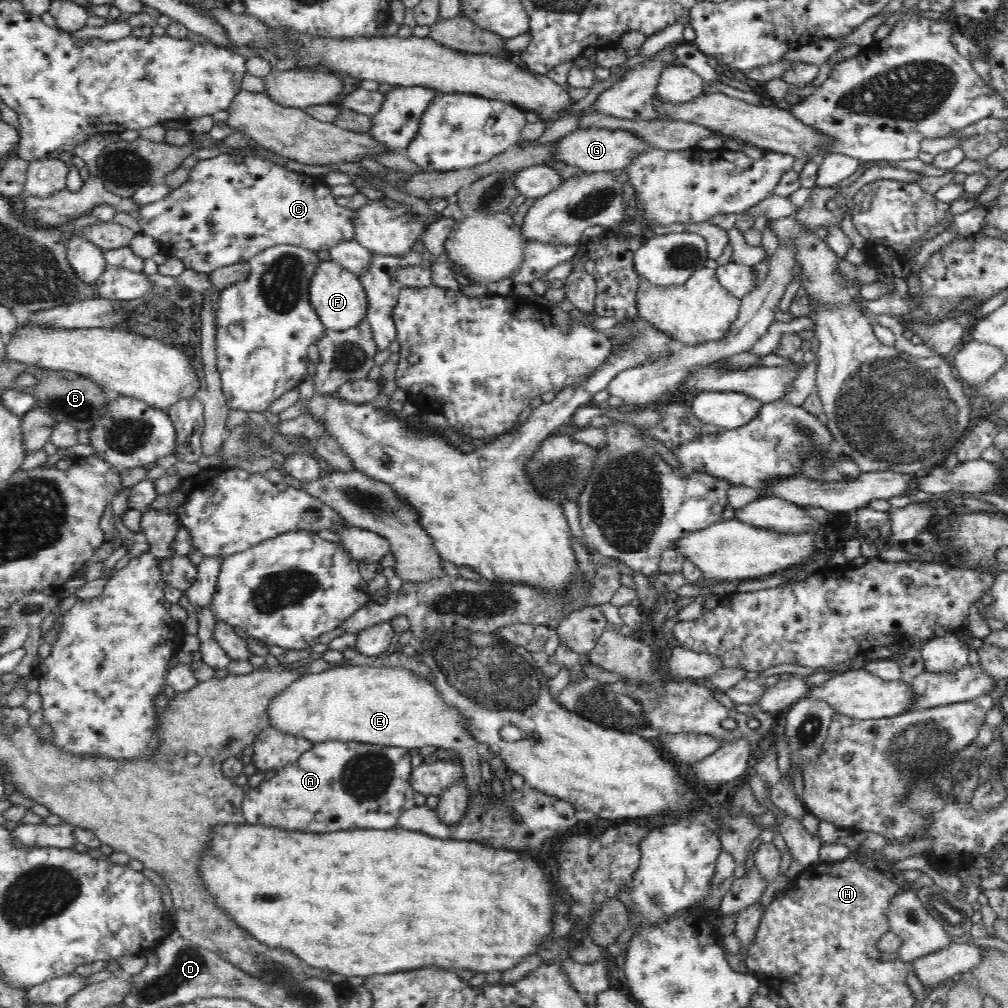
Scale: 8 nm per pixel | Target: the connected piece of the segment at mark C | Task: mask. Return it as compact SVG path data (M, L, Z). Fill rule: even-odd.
M220 155L216 158L208 158L208 160L200 160L194 168L190 170L190 176L182 186L175 188L162 200L145 204L135 214L142 233L155 238L160 243L161 252L167 257L179 258L188 270L194 272L204 272L209 275L221 266L248 262L253 256L261 253L263 250L276 245L296 245L305 248L306 250L314 251L330 250L332 246L340 244L340 242L350 242L354 240L354 218L356 218L356 209L346 208L336 203L335 197L331 193L331 187L327 184L318 184L312 175L302 175L294 171L286 169L286 166L281 166L272 163L268 159L252 156L232 156Z

